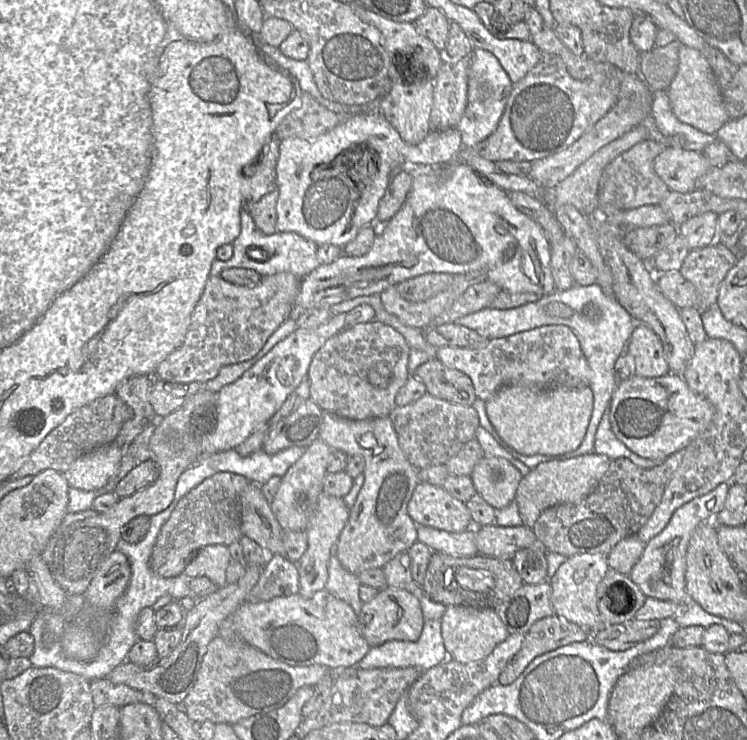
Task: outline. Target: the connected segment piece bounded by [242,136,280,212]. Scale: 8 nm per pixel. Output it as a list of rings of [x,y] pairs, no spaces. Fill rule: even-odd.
[[[275,136],[263,147],[259,159],[243,169],[242,209],[247,212],[268,192],[276,188],[279,144]]]

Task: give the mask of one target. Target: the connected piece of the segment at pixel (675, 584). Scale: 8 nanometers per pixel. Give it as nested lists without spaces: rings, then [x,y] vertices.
[[[721,483],[710,492],[683,504],[675,510],[663,530],[646,543],[640,559],[628,575],[646,598],[671,601],[676,604],[684,604],[688,600],[685,567],[689,539],[700,523],[712,521],[722,509],[729,485],[730,483]]]

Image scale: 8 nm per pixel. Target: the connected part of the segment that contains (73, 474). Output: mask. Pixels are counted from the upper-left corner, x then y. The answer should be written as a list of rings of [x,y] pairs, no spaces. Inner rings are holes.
[[[116,443],[95,449],[78,458],[63,475],[71,488],[83,491],[101,489],[118,472],[125,450]]]

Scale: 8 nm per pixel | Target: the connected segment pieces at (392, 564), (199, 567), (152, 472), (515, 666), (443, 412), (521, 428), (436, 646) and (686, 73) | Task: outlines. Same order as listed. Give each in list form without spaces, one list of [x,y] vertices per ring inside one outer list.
[[[407,552],[397,554],[382,569],[387,586],[405,590],[418,599],[425,595],[422,586],[416,584],[411,577],[410,557]]]
[[[209,545],[199,549],[183,574],[190,578],[207,577],[218,588],[226,583],[226,570],[231,560],[229,548],[224,545]]]
[[[143,457],[137,465],[114,487],[113,493],[119,498],[133,495],[153,484],[159,475],[157,464],[150,458]]]
[[[555,614],[542,618],[525,634],[520,650],[500,673],[497,684],[513,683],[536,657],[572,643],[587,641],[591,637],[592,633],[587,629]]]
[[[428,393],[410,404],[395,407],[388,417],[402,452],[418,470],[445,464],[475,438],[476,429],[480,426],[478,413],[472,406],[453,404]]]
[[[506,384],[485,401],[487,416],[500,437],[518,453],[559,455],[577,449],[582,443],[593,411],[590,386],[569,388]]]
[[[441,620],[424,621],[422,633],[415,642],[391,640],[371,647],[358,663],[359,669],[414,667],[427,671],[447,660]]]
[[[681,45],[678,71],[667,93],[675,116],[681,122],[704,133],[715,135],[730,120],[711,65],[702,53],[694,48]]]

